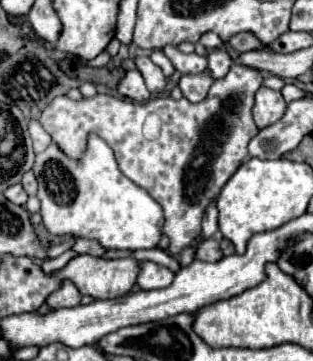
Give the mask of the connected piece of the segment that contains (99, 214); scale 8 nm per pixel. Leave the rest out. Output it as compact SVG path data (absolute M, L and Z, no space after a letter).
M90 135L82 159L70 159L56 143L36 155L32 167L38 181L42 219L52 235L78 235L100 241L106 249L154 249L162 235L162 207L148 191L126 179L118 169L110 145Z

